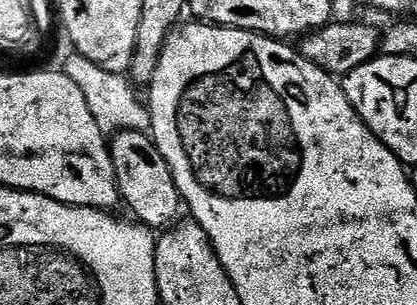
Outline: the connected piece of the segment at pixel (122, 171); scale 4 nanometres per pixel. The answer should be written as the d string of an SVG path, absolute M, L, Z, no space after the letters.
M126 129L111 137L110 147L120 195L123 203L128 203L129 210L133 212L131 215L146 228L167 230L173 227L181 219L180 191L176 188L166 158L162 158L158 146L152 143L151 135L147 131Z

